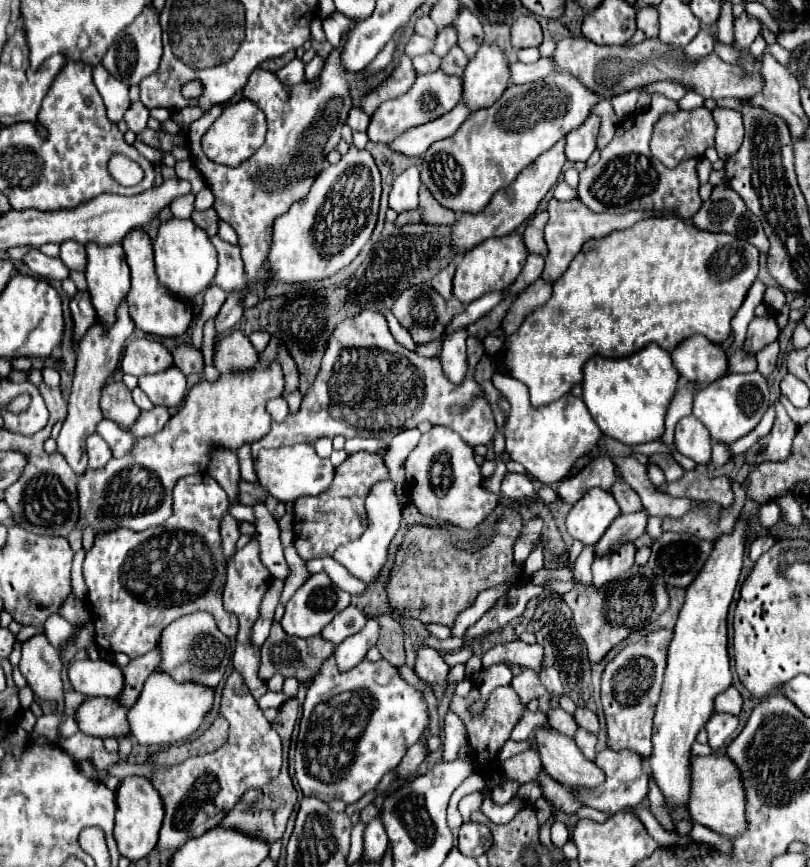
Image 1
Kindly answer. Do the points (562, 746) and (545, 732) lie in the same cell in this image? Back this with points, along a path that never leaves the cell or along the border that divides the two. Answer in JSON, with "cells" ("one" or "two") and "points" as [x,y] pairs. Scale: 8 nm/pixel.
{"cells":"one","points":[[553,742]]}

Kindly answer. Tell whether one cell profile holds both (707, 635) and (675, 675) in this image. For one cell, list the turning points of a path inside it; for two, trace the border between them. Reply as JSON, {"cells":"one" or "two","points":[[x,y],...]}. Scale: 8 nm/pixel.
{"cells":"one","points":[[688,654]]}

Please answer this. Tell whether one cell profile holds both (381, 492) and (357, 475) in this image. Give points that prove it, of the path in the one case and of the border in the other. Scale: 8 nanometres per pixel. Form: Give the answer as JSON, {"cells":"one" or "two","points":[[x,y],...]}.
{"cells":"two","points":[[333,556],[342,545],[360,539],[366,532],[367,515],[365,502],[367,492],[370,492],[374,483],[389,478]]}

